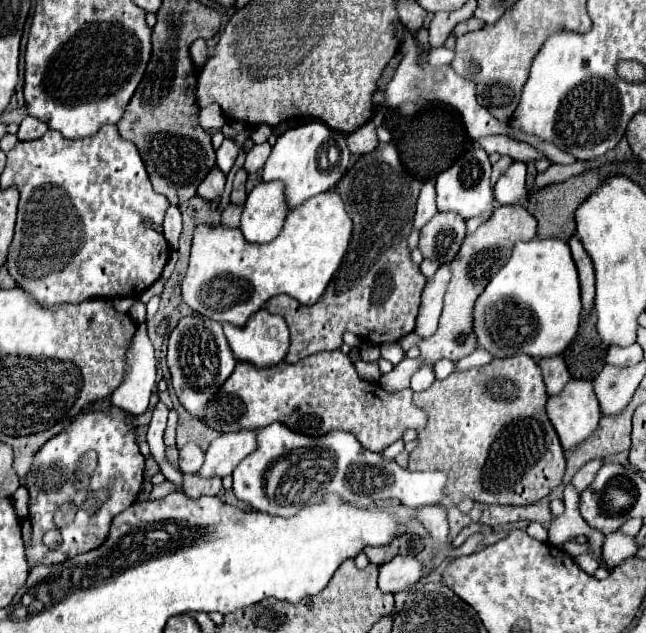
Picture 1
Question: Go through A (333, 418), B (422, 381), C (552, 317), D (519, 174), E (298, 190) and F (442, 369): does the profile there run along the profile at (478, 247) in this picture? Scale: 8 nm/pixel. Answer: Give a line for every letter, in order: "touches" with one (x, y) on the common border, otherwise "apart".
A: touches (390, 390)
B: touches (416, 371)
C: touches (488, 283)
D: touches (511, 205)
E: apart
F: touches (443, 358)

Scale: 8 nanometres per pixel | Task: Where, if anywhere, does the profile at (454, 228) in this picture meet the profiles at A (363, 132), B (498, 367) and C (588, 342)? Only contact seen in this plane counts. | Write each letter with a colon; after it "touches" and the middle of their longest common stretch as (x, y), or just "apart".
A: apart
B: apart
C: apart

